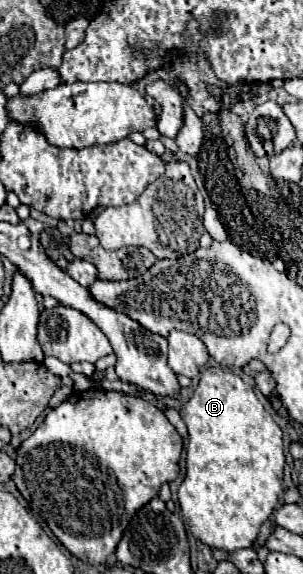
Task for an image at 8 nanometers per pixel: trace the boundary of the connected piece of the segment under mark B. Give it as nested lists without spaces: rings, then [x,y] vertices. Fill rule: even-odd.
[[[219,367],[203,369],[201,381],[193,395],[181,409],[181,419],[189,431],[187,443],[187,473],[179,487],[179,507],[185,517],[185,525],[191,529],[193,537],[209,547],[219,547],[225,551],[235,551],[241,547],[253,547],[259,535],[259,527],[267,521],[277,505],[279,493],[283,491],[283,433],[273,417],[265,411],[263,403],[255,395],[253,387],[241,377],[225,373]]]

